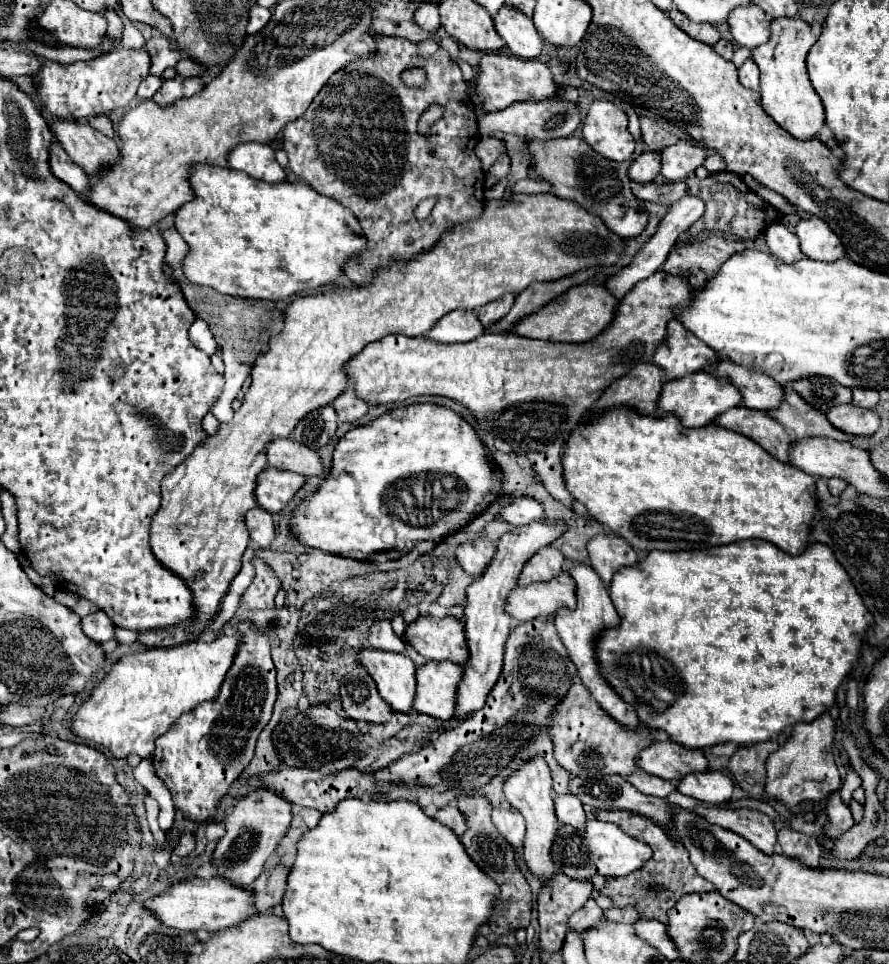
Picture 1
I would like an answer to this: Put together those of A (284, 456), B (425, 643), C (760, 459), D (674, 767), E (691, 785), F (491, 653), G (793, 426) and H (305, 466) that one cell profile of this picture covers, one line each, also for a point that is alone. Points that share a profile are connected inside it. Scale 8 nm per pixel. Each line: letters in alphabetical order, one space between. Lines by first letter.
A H
B
C
D
E
F
G

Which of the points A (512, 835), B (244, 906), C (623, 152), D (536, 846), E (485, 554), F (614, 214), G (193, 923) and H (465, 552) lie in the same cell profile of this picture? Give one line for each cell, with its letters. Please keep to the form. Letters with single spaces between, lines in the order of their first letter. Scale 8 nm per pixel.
A
B G
C
D
E H
F

